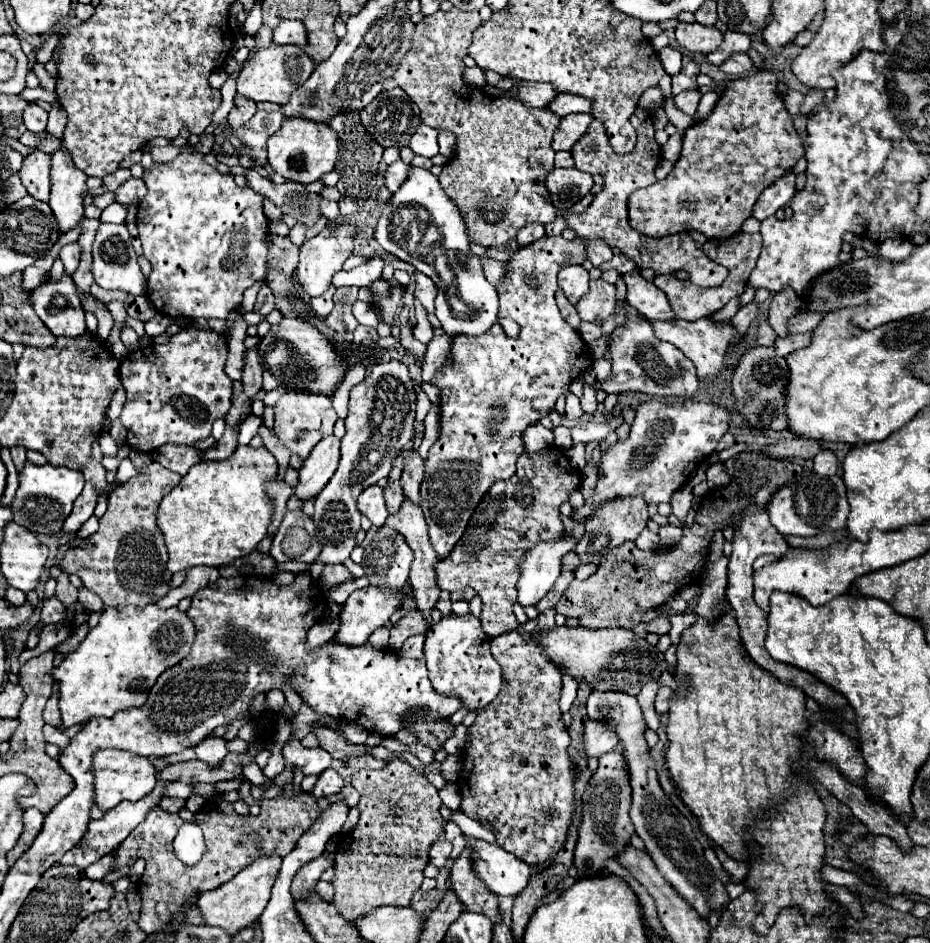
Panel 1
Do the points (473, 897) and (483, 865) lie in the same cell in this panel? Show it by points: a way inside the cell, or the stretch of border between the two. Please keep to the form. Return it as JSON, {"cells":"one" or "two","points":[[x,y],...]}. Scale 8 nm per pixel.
{"cells":"two","points":[[467,846],[472,848],[474,873],[497,896]]}

